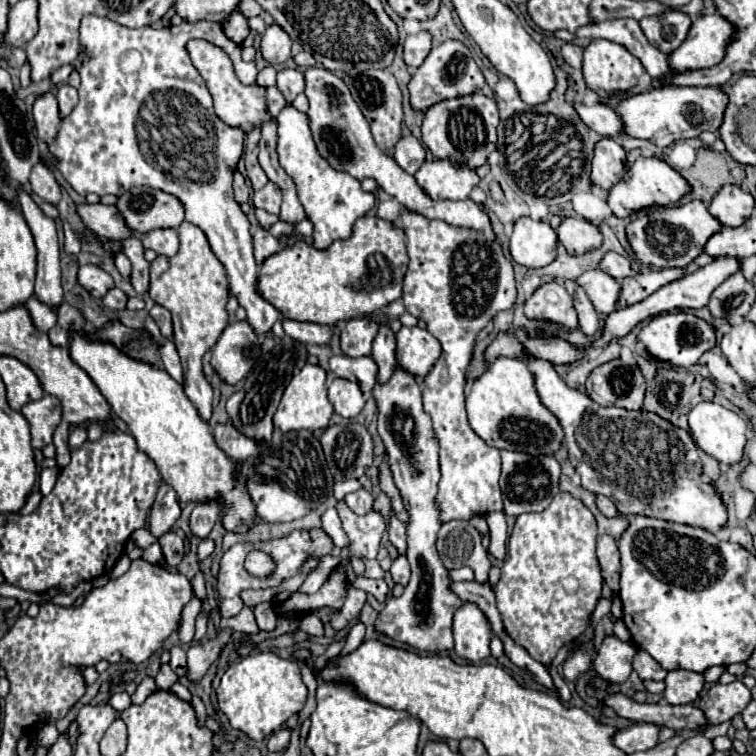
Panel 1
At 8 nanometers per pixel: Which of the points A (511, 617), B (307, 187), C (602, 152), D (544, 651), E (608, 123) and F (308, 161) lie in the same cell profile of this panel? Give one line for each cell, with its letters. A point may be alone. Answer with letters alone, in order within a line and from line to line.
A D
B F
C
E

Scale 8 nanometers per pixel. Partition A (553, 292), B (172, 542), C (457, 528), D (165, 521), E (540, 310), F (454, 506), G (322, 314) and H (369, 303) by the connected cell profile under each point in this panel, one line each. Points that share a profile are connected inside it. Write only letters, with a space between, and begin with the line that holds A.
A E
B
C
D
F
G H

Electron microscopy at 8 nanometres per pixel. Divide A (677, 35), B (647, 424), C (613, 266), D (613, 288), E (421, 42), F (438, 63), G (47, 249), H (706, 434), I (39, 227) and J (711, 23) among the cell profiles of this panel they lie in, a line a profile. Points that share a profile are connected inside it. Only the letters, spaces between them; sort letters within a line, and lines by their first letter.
A
B
C
D
E
F
G I
H
J

